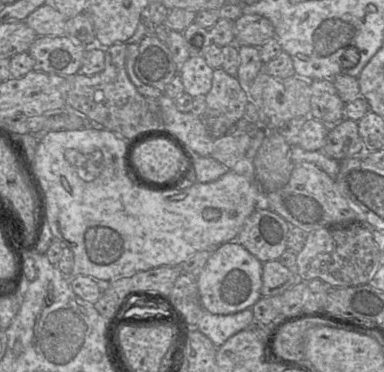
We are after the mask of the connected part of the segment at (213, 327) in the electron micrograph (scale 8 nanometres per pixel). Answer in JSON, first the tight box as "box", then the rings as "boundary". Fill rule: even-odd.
{"box":[195,308,254,347],"boundary":[[[251,308],[231,314],[212,314],[205,311],[195,328],[206,335],[216,347],[220,347],[231,336],[250,328],[254,322]]]}

